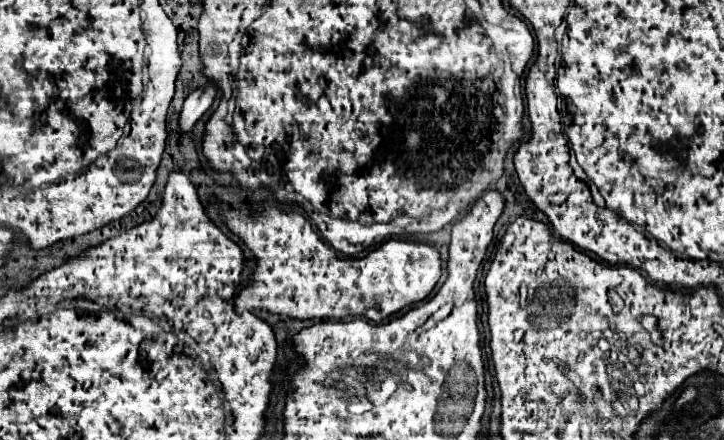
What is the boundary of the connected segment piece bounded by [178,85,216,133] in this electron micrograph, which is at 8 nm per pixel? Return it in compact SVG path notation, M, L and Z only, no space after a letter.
M204 85L204 87L192 91L184 99L184 107L182 107L180 117L178 117L178 127L182 133L188 133L194 127L194 123L210 109L214 97L216 97L216 87Z

